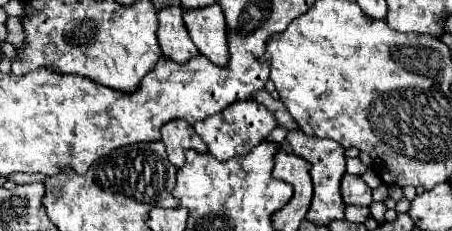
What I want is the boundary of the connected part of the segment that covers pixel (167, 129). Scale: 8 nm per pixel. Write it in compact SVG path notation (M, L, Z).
M170 120L162 126L162 142L166 144L168 160L180 168L184 164L184 150L192 148L198 152L206 152L206 144L194 132L194 128L186 120Z

